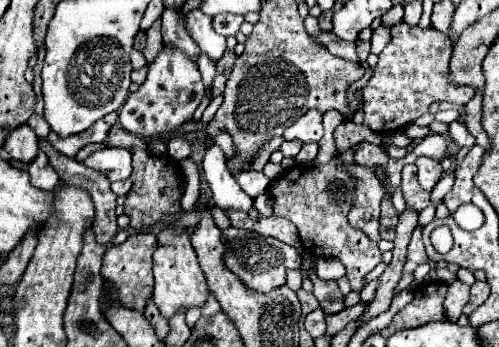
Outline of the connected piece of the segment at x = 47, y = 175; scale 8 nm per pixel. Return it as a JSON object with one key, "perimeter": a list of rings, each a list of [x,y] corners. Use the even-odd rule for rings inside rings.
{"perimeter":[[[38,150],[38,156],[30,162],[28,172],[30,172],[30,184],[42,190],[54,190],[54,186],[60,180],[56,176],[56,170],[48,164],[48,156],[42,150]]]}

